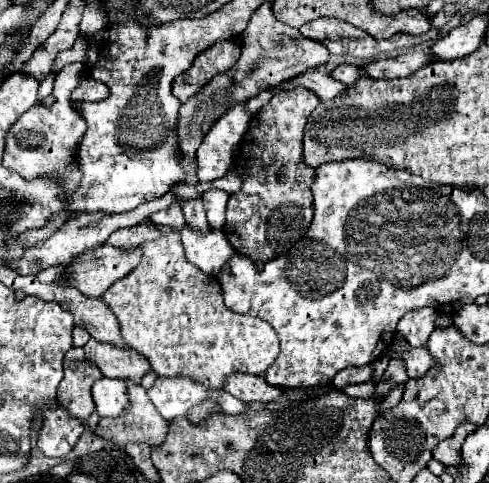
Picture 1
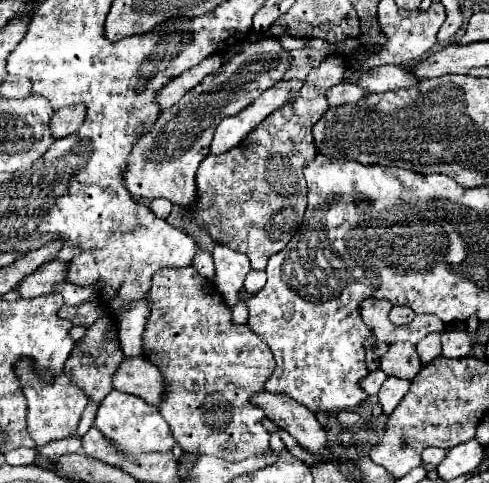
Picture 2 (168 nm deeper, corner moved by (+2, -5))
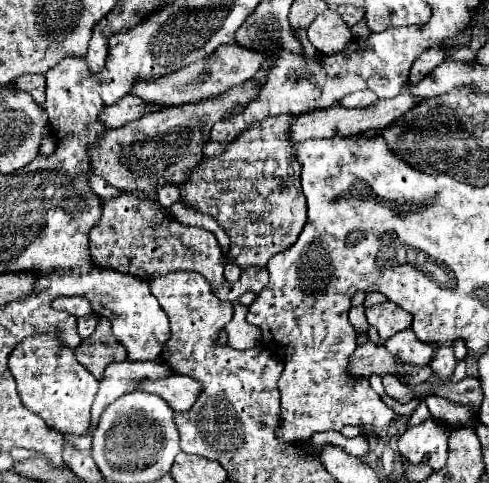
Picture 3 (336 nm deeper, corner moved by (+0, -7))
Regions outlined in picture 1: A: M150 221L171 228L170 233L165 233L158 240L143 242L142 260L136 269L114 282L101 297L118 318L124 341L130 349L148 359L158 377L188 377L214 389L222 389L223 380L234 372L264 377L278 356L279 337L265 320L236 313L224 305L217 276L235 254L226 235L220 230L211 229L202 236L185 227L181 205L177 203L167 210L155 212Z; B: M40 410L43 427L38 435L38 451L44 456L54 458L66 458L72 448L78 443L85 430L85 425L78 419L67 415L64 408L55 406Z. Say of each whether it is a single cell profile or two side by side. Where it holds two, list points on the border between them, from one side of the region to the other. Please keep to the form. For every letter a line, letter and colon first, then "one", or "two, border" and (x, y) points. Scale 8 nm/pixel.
A: two, border (184, 226), (180, 230), (180, 239), (186, 258), (198, 268), (216, 277)
B: one

